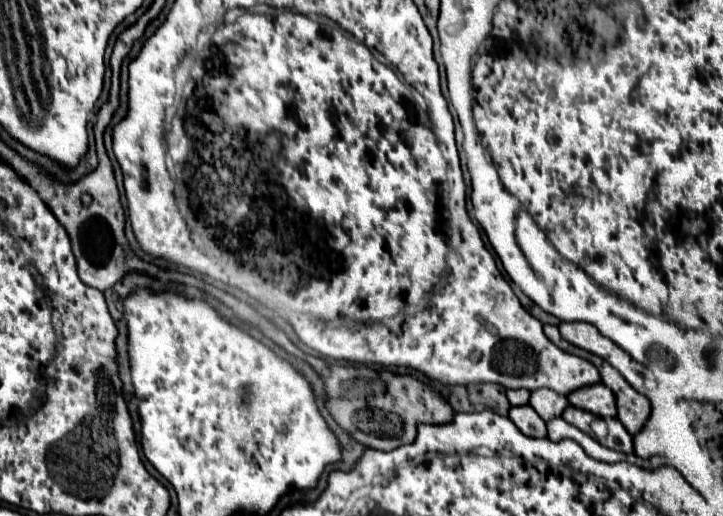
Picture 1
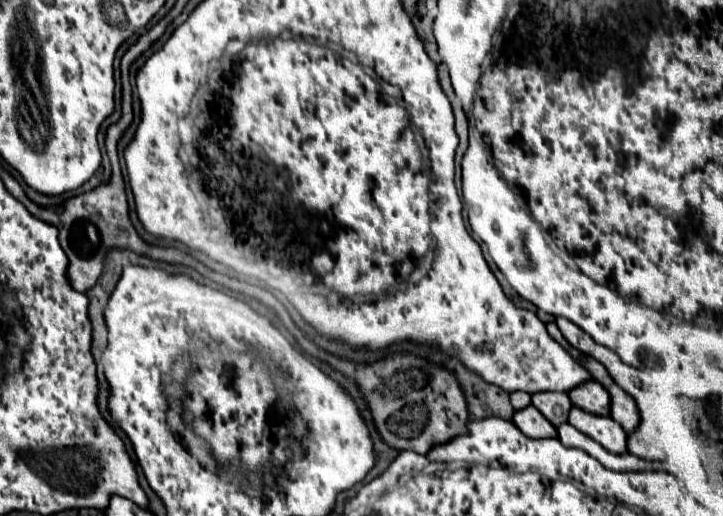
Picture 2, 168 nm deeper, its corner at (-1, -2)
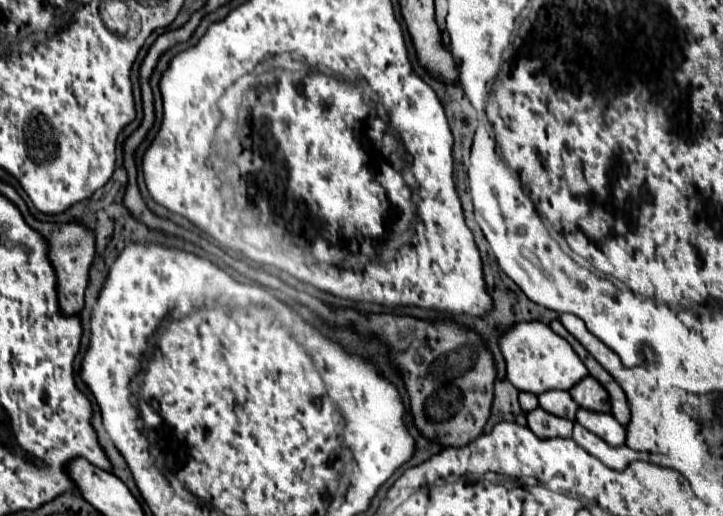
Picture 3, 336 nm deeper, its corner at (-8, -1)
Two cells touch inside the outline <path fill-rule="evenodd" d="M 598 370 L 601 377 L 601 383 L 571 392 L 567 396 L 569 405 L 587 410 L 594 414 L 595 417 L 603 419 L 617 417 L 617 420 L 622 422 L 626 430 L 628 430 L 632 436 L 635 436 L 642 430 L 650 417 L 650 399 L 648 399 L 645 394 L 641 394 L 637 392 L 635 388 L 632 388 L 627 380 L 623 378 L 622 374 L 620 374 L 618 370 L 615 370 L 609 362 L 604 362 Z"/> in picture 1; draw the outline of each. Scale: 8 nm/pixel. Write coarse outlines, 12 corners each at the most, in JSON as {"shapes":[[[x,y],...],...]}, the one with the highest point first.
{"shapes":[[[609,362],[598,370],[616,397],[617,420],[635,436],[650,417],[650,399]],[[604,383],[571,392],[569,405],[603,419],[617,417]]]}

